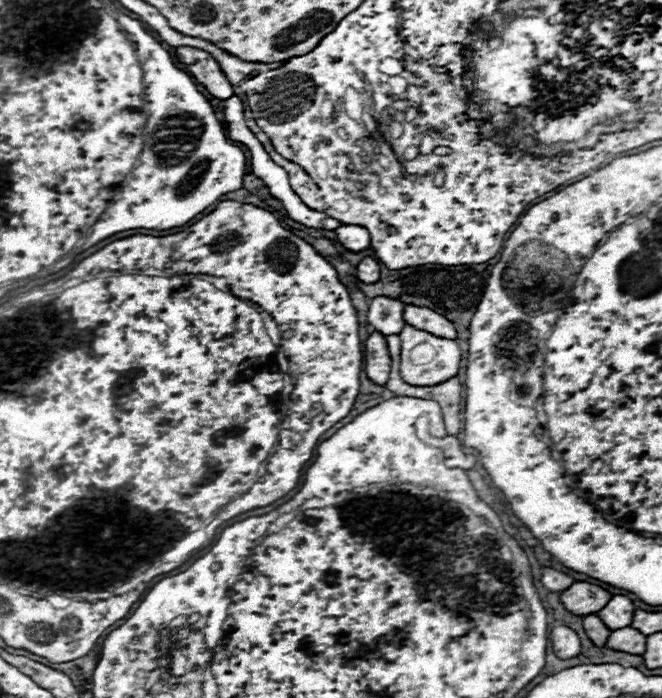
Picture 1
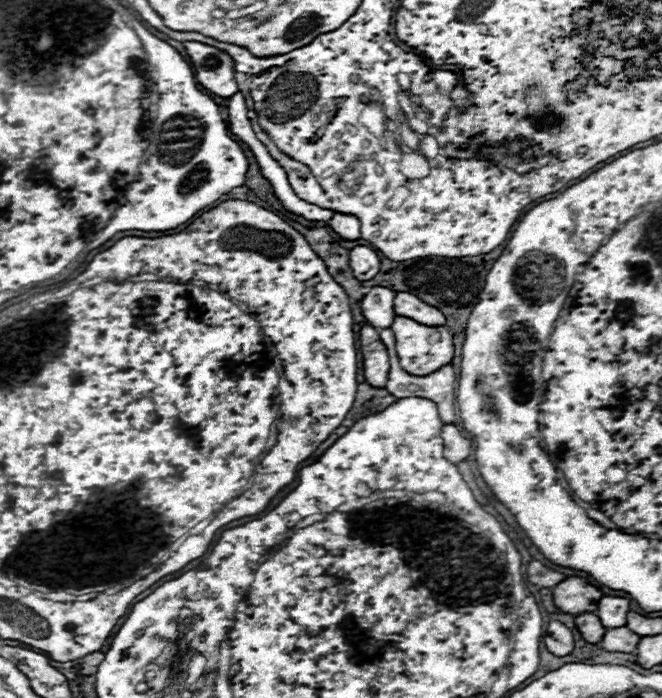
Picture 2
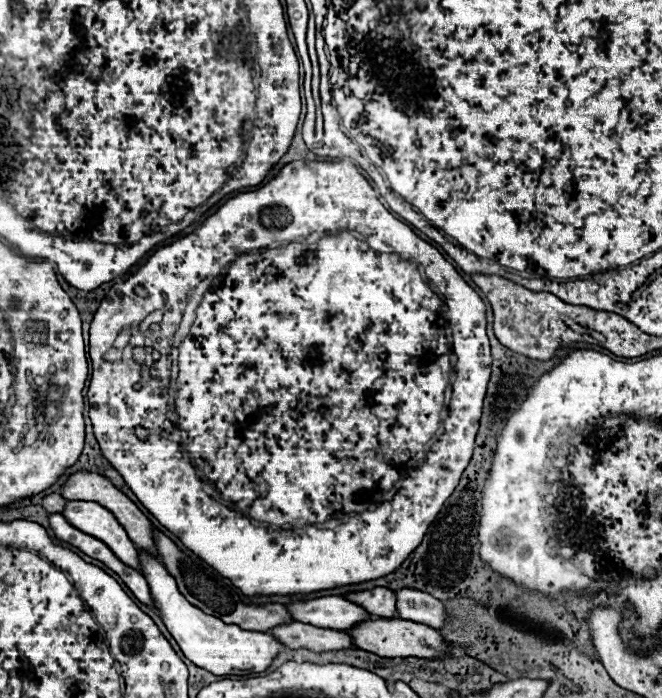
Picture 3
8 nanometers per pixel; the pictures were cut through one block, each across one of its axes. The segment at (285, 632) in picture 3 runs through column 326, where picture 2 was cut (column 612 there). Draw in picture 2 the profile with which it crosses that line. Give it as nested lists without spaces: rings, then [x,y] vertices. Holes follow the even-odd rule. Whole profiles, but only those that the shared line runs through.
[[[620,626],[620,628],[610,628],[602,642],[604,642],[604,648],[610,650],[610,652],[626,652],[626,654],[634,654],[636,648],[638,648],[638,640],[642,636],[634,634],[630,628],[626,626]]]

